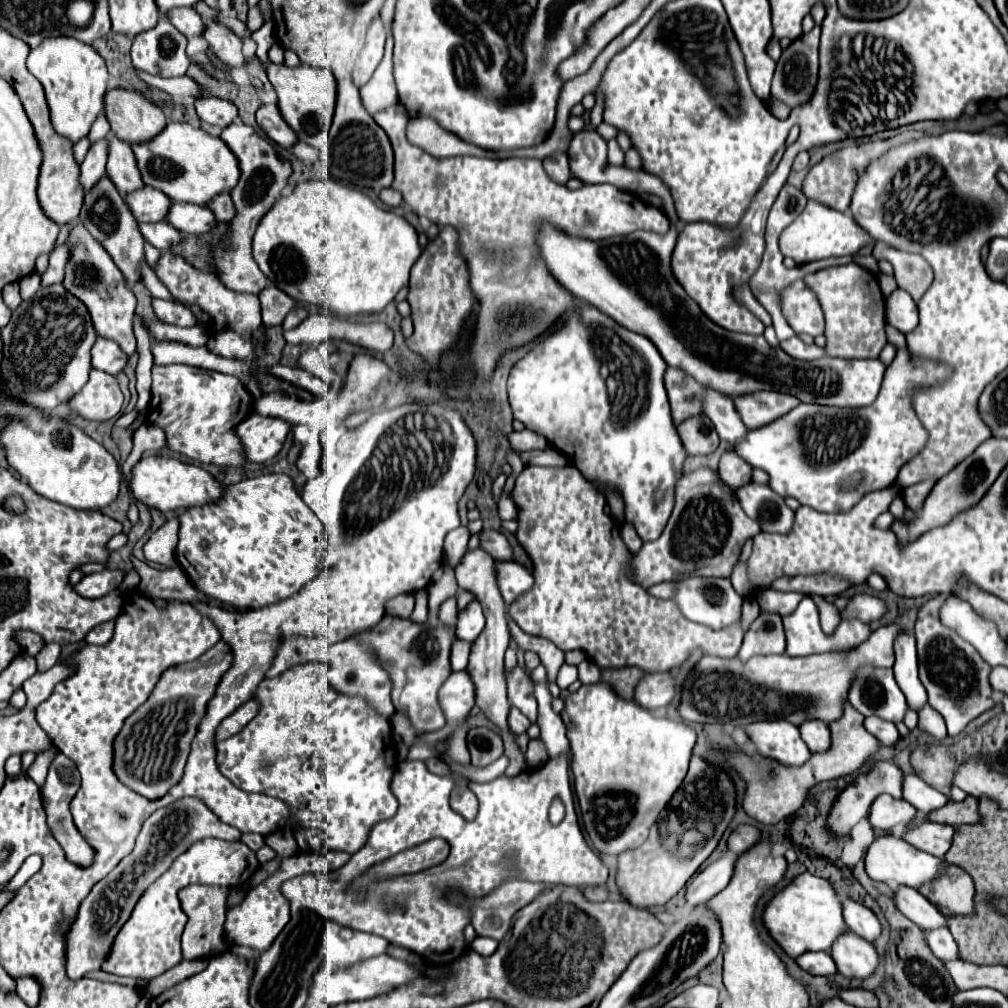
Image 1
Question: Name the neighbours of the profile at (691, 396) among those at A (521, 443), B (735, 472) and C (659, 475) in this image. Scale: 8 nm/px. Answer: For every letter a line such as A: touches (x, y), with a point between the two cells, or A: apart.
A: apart
B: apart
C: touches (667, 397)

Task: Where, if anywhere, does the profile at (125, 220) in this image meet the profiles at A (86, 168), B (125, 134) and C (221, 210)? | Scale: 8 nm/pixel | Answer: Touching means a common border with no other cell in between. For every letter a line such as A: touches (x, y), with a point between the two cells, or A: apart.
A: touches (95, 185)
B: apart
C: apart

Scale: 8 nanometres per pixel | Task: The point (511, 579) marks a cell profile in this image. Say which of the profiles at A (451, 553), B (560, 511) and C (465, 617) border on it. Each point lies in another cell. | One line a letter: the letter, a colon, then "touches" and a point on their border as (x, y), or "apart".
A: apart
B: touches (527, 591)
C: apart

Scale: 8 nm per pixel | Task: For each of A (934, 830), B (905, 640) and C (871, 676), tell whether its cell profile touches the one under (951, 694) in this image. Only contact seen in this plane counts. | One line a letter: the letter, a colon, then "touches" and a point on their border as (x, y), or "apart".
A: apart
B: touches (918, 668)
C: apart

